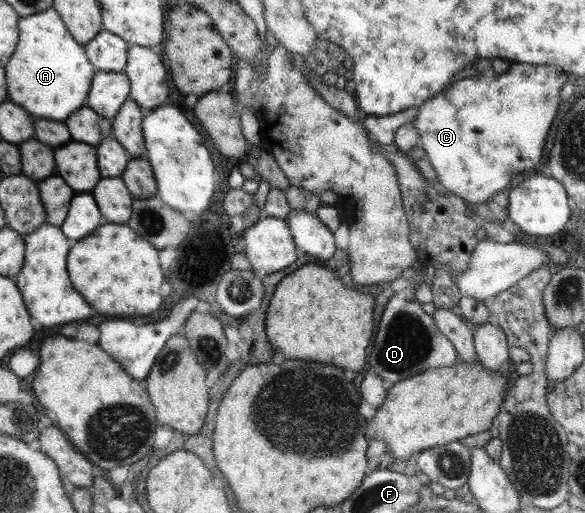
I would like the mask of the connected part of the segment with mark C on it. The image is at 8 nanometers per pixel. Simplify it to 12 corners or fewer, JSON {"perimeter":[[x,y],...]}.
{"perimeter":[[559,66],[452,82],[413,121],[435,180],[483,206],[541,160]]}

